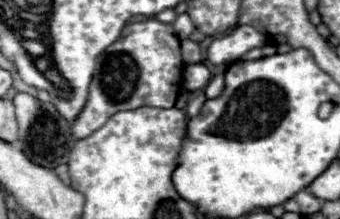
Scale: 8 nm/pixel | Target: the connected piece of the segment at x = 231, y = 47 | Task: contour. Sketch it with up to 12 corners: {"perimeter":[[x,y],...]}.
{"perimeter":[[240,25],[212,41],[208,61],[238,61],[250,49],[266,45],[266,37]]}

